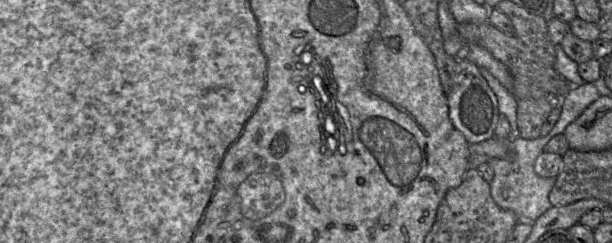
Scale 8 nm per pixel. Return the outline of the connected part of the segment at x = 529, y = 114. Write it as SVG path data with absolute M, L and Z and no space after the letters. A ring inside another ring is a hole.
M547 95L538 99L518 100L515 136L531 140L540 137L543 123L554 107L561 106L562 98Z

